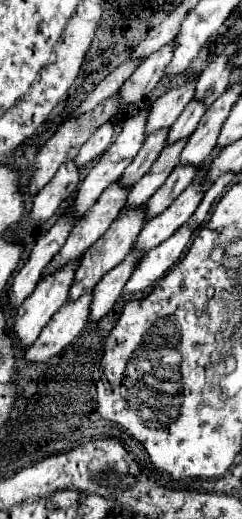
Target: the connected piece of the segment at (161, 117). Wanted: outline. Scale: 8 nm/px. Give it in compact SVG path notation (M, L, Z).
M190 81L182 87L170 89L166 95L158 97L148 109L144 135L150 135L158 129L168 129L178 119L178 115L184 111L184 107L192 101L194 87L196 87L196 81Z

